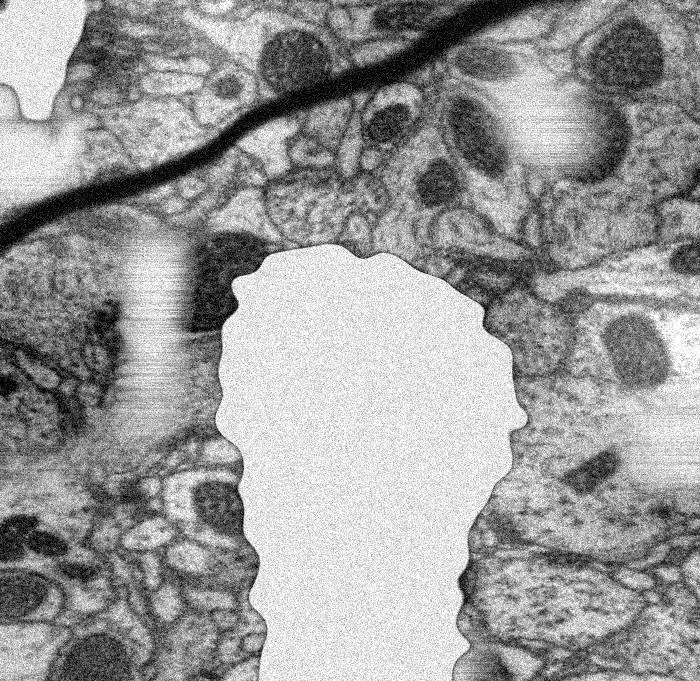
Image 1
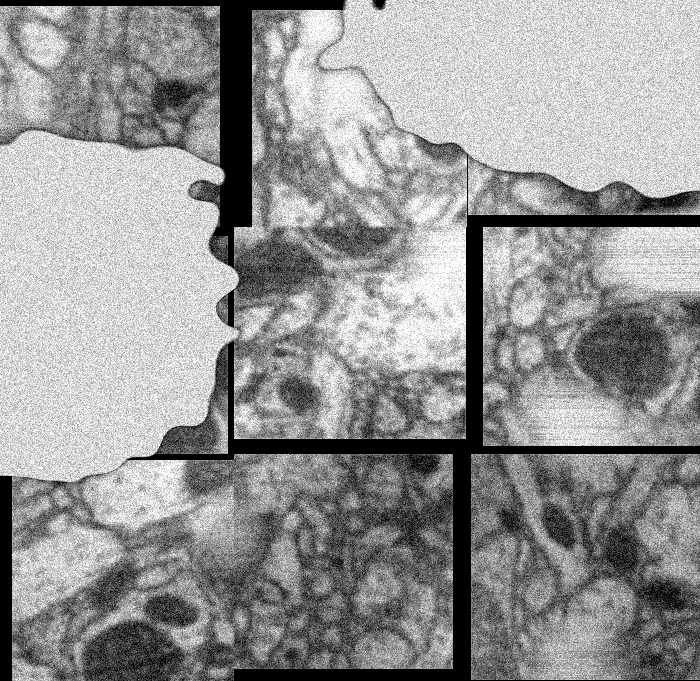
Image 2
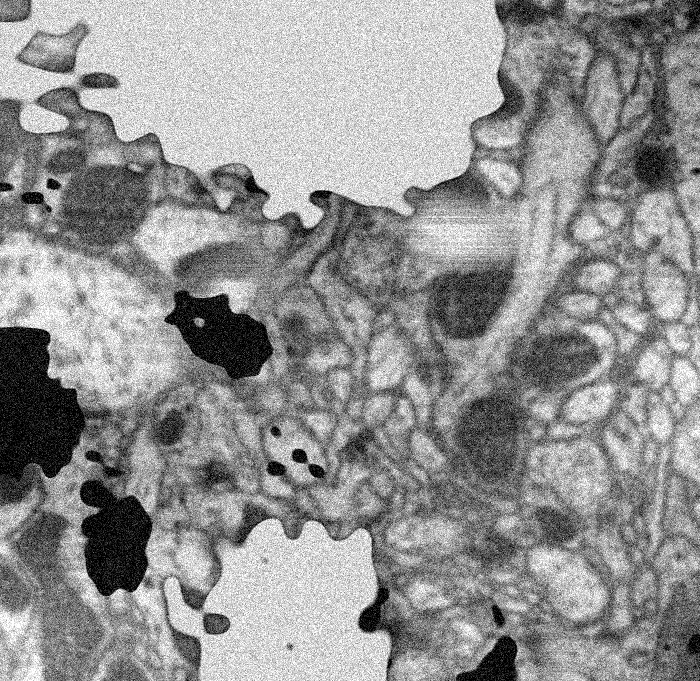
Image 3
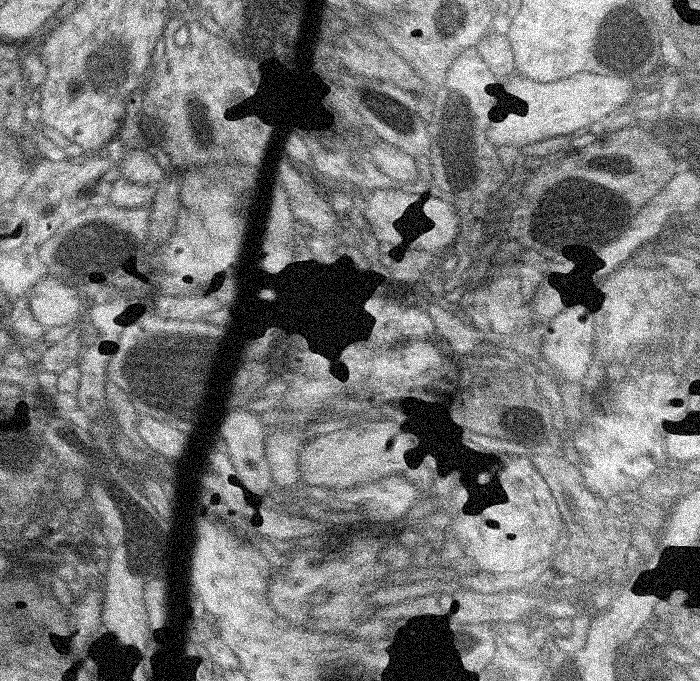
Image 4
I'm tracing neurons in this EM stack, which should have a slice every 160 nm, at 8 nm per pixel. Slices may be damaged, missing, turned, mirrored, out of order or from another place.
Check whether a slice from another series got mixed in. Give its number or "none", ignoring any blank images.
1

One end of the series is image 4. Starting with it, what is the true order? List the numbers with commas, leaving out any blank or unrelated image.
4, 2, 3

